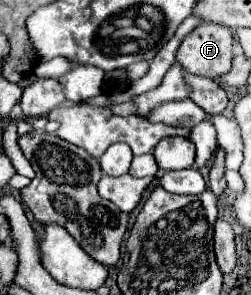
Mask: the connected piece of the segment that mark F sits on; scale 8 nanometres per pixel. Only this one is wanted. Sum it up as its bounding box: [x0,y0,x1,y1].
[176,24,232,78]

